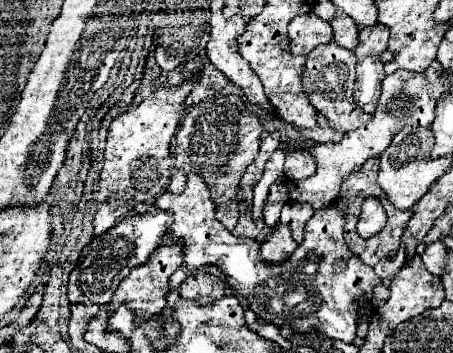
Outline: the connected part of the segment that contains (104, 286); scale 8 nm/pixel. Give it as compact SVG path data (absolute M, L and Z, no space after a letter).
M159 210L157 214L137 214L117 226L109 228L105 234L95 236L81 252L77 266L69 276L69 302L83 304L107 304L119 282L135 268L149 260L149 256L161 246L169 226L173 224L173 214L169 210Z

